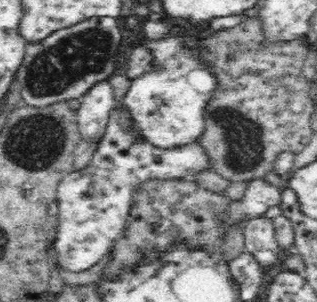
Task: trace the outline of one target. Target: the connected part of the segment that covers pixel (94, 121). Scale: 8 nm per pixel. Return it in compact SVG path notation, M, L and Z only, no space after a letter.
M103 78L82 97L81 103L78 108L81 134L87 138L102 138L109 113L120 104L115 97L115 88Z

